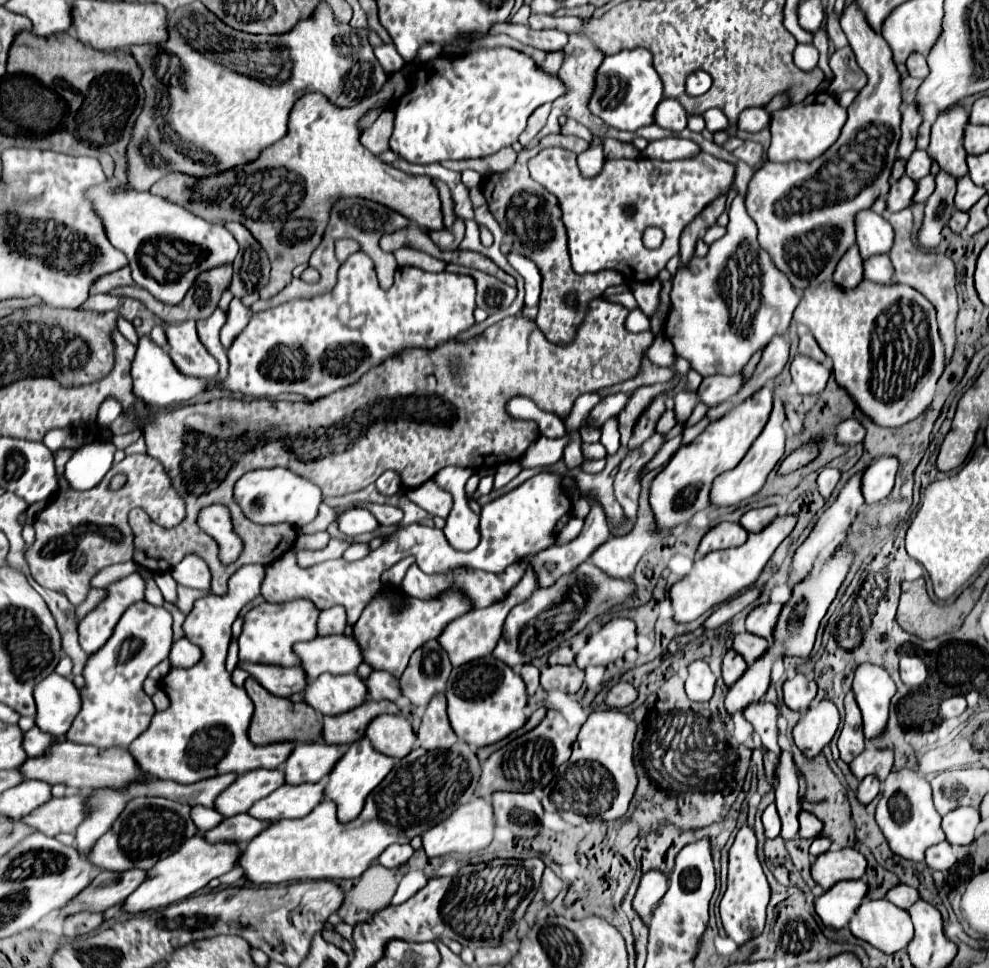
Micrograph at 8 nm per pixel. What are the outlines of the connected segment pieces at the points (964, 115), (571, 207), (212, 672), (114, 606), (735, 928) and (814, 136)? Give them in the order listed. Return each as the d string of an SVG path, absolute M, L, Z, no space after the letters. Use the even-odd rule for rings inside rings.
M953 105L951 109L939 113L931 127L931 145L927 147L931 159L957 179L967 175L967 151L963 147L963 131L967 123L969 111L963 105Z
M543 149L539 155L535 155L531 161L529 161L529 171L531 171L531 177L541 183L547 191L551 191L557 199L559 199L559 205L563 209L563 223L567 227L567 235L569 235L569 253L571 253L571 265L575 269L575 273L595 273L595 271L601 271L601 269L615 269L619 273L623 273L627 277L627 281L653 281L657 277L657 273L667 265L667 261L671 257L675 257L679 253L679 235L683 233L683 229L711 203L715 201L719 195L727 195L733 187L733 181L735 181L735 165L723 161L723 159L717 159L713 155L707 155L707 153L699 153L695 159L687 159L687 161L653 161L653 159L645 159L645 157L639 157L635 161L605 161L599 177L593 177L593 179L585 179L581 177L579 169L575 167L575 153L571 151L565 151L565 149ZM647 227L659 227L663 233L665 233L665 239L661 243L661 247L657 249L647 249L643 245L643 233Z
M260 564L241 567L229 581L227 595L205 595L195 601L193 611L185 619L185 637L199 645L203 651L201 661L191 669L171 669L161 681L171 705L167 711L155 713L151 725L131 745L129 753L135 757L145 773L175 781L181 785L211 779L223 773L243 775L255 769L275 769L287 759L295 745L251 745L247 729L254 712L254 705L245 689L233 685L231 675L225 671L227 647L231 643L232 624L241 607L260 595L265 567Z
M133 573L107 587L107 597L79 623L79 645L87 655L97 653L109 641L125 609L143 599L145 585L145 577Z
M743 825L737 831L735 843L729 849L729 877L727 877L727 891L721 899L719 905L719 913L721 913L721 921L723 927L727 931L727 935L743 945L745 941L749 941L751 937L759 935L765 927L765 909L769 905L769 883L767 877L761 869L759 857L757 857L757 837L755 831L749 825Z
M826 91L816 92L797 105L775 111L771 115L771 145L767 159L779 163L791 159L811 161L813 157L823 155L837 141L845 121L847 121L847 109L841 107L835 96Z

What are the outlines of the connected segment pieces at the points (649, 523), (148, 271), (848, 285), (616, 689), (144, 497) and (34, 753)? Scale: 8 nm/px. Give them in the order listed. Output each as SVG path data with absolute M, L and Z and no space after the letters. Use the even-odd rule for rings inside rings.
M659 467L651 471L643 479L643 493L639 499L639 515L635 521L635 527L623 535L623 537L611 537L603 549L595 551L595 557L591 557L589 563L599 567L603 573L607 573L611 579L629 579L645 553L645 549L661 535L655 533L655 519L651 517L651 509L647 505L647 491L651 485L651 479L663 469Z
M113 177L113 179L107 179L107 183L97 185L95 189L89 189L87 195L91 197L91 201L95 205L95 211L103 217L109 241L127 255L129 267L133 273L133 281L139 287L143 287L145 291L149 291L157 301L161 301L165 305L179 305L183 301L187 289L195 283L195 279L203 271L209 271L213 267L235 261L239 247L237 247L237 241L233 239L233 235L227 229L223 229L223 225L209 223L203 217L197 217L197 215L189 213L187 209L183 209L163 197L151 195L151 193L141 193L141 191L113 193L113 189L117 185L119 185L119 181ZM161 237L169 237L171 241L201 247L197 261L189 261L189 267L179 267L181 269L179 275L175 275L177 267L161 267L155 261L153 251L151 251L153 241L157 241Z
M853 245L843 259L839 261L835 273L833 273L833 281L835 285L843 287L843 289L855 289L855 285L859 285L863 281L863 259L859 255L857 245Z
M619 681L619 683L617 683L617 685L613 685L613 687L611 687L611 691L607 693L605 703L607 703L609 707L621 709L621 707L631 705L635 699L637 699L637 689L635 689L631 683Z
M127 455L89 491L73 491L63 477L59 483L59 495L35 519L35 541L25 549L25 559L33 579L41 587L63 593L75 607L85 601L91 591L91 579L103 567L133 559L135 543L129 525L131 509L145 509L147 515L163 527L175 527L185 517L183 499L175 493L165 467L149 455ZM119 473L123 473L127 481L121 489L113 491L109 483Z
M33 727L23 735L23 747L29 757L43 757L47 749L51 749L53 745L55 745L55 737L47 735L39 727Z

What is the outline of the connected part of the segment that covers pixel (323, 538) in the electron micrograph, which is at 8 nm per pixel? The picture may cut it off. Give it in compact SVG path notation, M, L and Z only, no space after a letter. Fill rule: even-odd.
M315 533L315 535L301 535L297 541L295 541L295 549L311 549L311 551L317 551L317 549L323 549L323 545L329 543L329 533Z

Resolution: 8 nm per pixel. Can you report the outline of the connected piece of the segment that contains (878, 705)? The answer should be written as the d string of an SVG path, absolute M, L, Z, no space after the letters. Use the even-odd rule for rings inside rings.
M861 665L855 671L853 693L863 713L865 739L879 739L889 721L889 703L895 695L895 683L885 669L877 665Z

